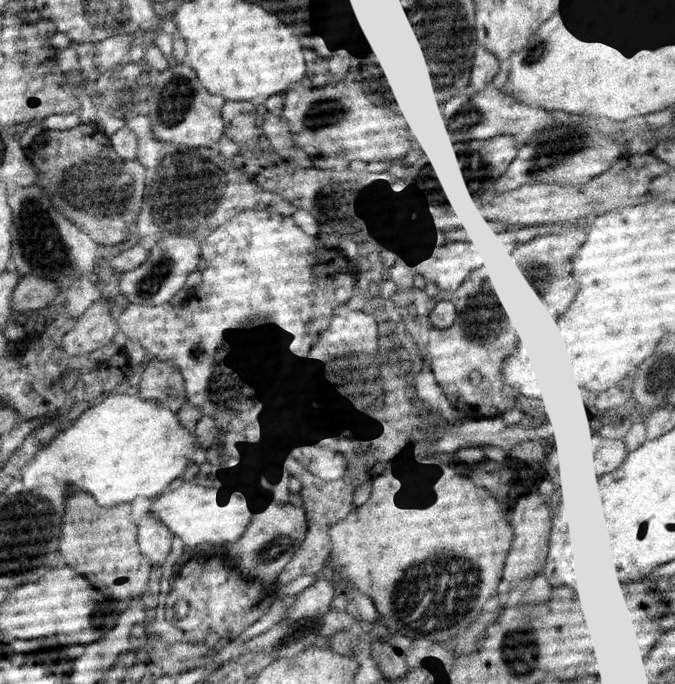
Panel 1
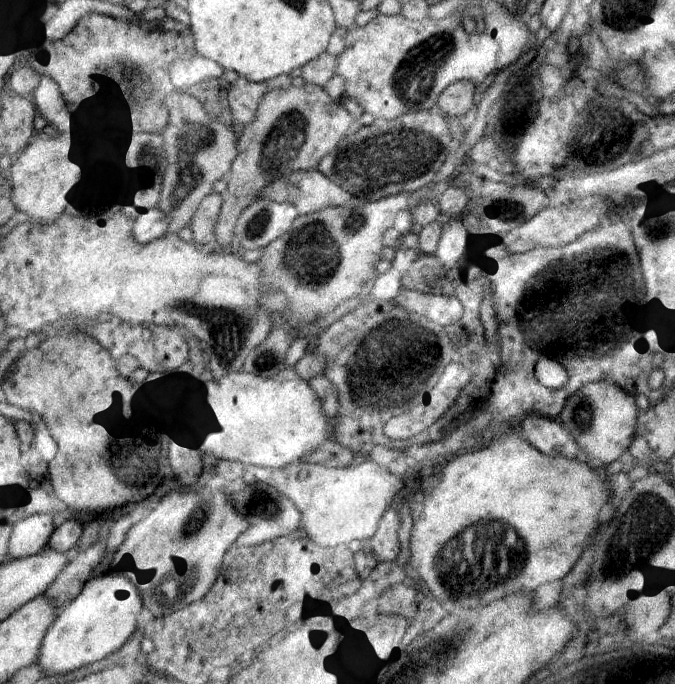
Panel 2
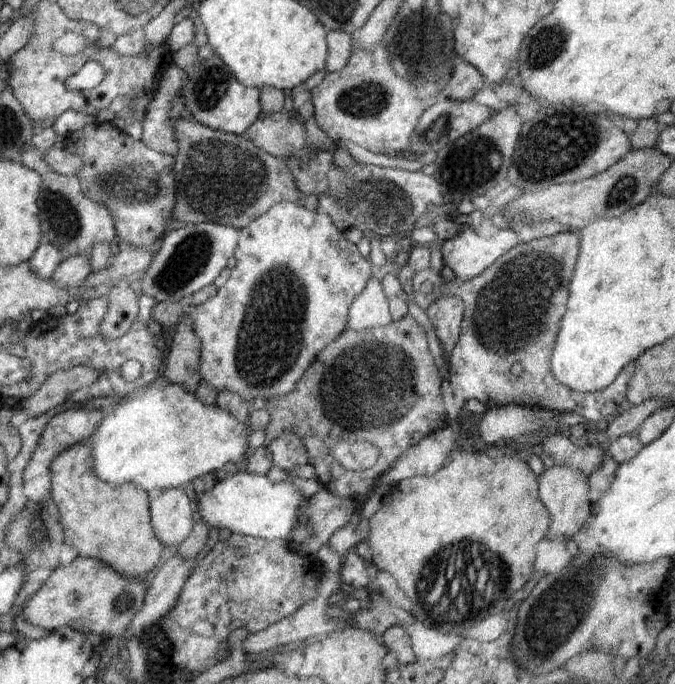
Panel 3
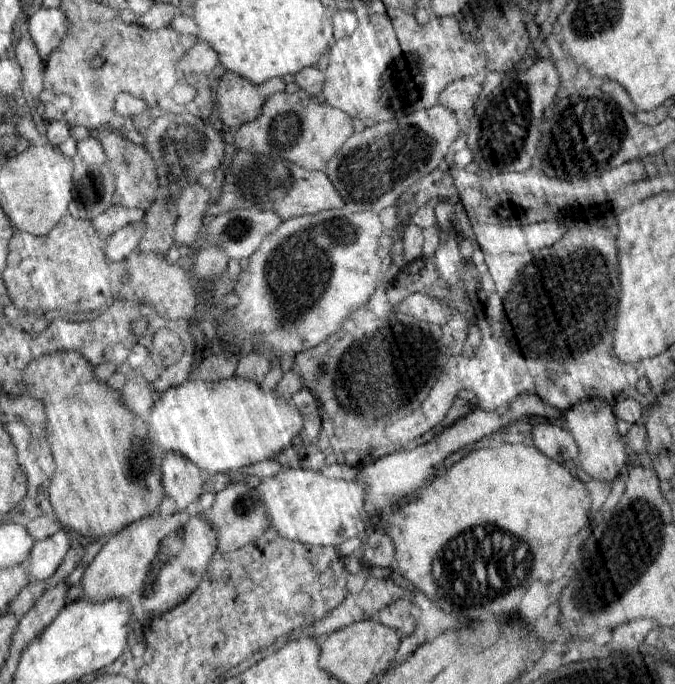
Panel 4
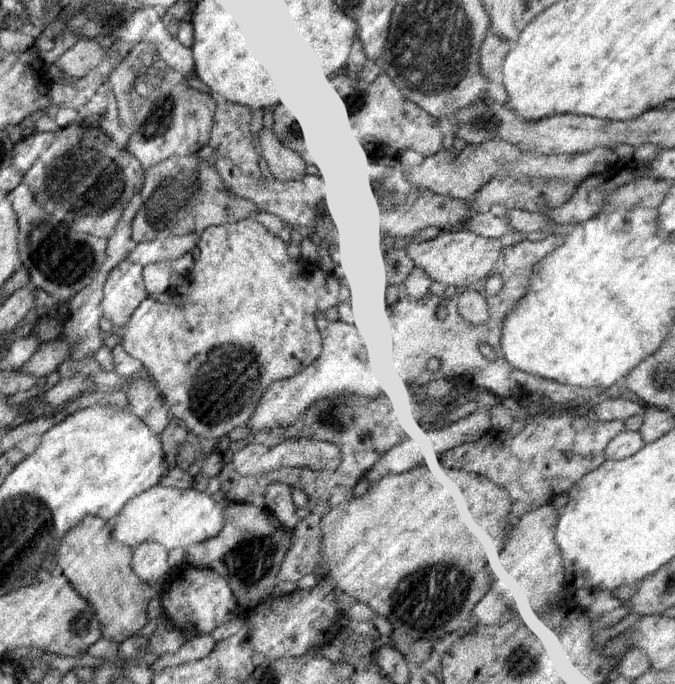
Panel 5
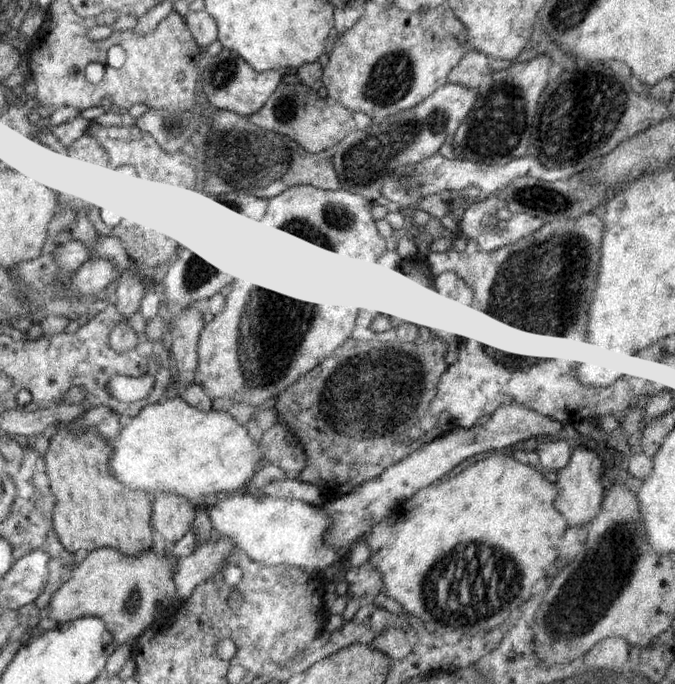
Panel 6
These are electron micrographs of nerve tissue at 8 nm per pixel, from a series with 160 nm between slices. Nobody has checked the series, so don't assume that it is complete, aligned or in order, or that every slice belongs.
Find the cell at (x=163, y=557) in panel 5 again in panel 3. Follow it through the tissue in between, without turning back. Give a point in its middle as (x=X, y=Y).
(x=172, y=510)

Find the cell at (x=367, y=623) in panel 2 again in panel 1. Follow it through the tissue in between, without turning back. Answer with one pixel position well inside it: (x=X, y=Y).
(x=315, y=682)

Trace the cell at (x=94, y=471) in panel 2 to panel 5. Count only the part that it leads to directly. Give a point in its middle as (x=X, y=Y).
(x=98, y=566)

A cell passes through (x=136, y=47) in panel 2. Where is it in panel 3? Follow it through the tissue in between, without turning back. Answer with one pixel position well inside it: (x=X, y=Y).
(x=37, y=75)

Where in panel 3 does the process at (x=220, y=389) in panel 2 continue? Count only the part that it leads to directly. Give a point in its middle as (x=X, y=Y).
(x=164, y=439)

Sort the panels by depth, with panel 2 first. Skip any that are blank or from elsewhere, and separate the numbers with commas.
2, 4, 6, 3, 1, 5

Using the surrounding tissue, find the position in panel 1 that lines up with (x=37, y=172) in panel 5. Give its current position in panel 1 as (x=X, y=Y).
(x=29, y=174)

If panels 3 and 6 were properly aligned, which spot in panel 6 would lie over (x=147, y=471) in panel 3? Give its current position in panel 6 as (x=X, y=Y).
(x=142, y=486)

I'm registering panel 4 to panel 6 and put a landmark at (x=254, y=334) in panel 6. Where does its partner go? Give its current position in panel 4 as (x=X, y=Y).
(x=263, y=310)

